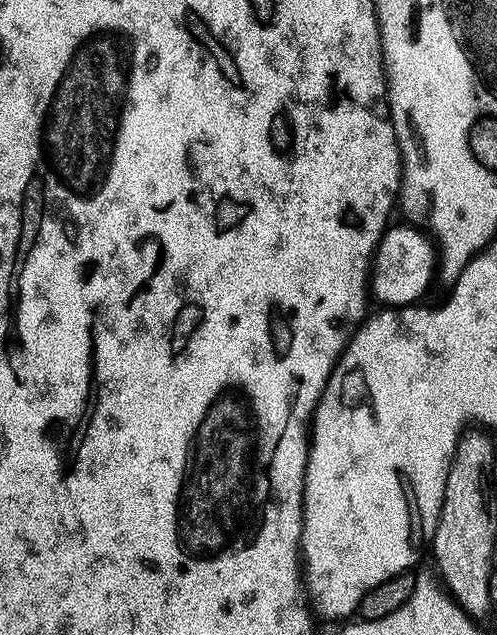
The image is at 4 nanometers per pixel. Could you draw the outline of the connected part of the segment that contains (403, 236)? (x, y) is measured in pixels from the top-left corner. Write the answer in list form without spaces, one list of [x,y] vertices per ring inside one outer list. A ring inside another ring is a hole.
[[[411,222],[393,223],[385,228],[376,254],[372,257],[370,292],[390,308],[415,305],[424,296],[424,291],[432,284],[432,275],[438,265],[438,248],[433,237]],[[396,224],[396,225],[395,225]]]

